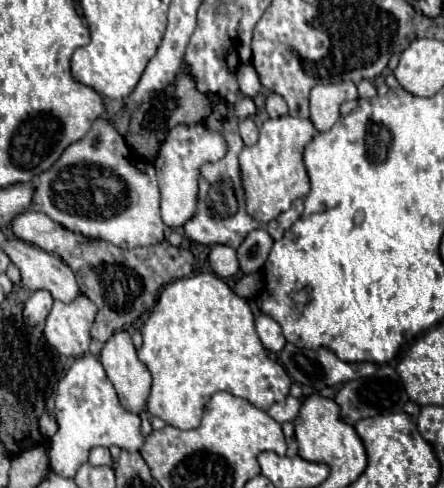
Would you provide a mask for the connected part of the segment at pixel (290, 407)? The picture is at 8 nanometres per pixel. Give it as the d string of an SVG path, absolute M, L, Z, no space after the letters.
M288 396L284 402L276 402L268 408L268 414L276 420L276 422L294 422L294 418L300 412L300 400Z

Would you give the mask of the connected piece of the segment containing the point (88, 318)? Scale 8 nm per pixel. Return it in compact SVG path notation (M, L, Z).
M80 294L70 304L54 302L46 318L44 336L48 344L58 350L58 354L78 358L88 352L94 316L96 306L84 294Z

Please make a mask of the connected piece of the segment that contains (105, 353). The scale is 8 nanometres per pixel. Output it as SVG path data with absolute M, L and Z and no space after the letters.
M116 332L104 344L100 362L116 388L122 408L132 414L140 414L146 408L152 378L146 366L138 360L130 334Z

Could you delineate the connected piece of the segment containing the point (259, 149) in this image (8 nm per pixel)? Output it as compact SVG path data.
M280 116L270 118L260 128L260 140L254 146L246 146L240 152L240 170L246 192L248 214L262 224L278 218L286 212L296 198L304 198L310 192L308 174L304 168L304 148L314 138L316 128L308 118Z

